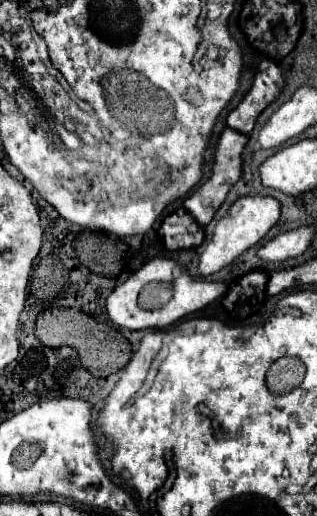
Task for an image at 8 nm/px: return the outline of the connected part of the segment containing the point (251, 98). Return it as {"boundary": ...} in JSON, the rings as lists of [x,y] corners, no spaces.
{"boundary":[[[264,58],[258,66],[250,92],[228,114],[228,120],[226,120],[228,126],[236,128],[242,134],[250,134],[256,124],[256,118],[262,114],[262,110],[268,104],[272,104],[280,96],[284,86],[286,86],[286,78],[284,78],[282,68],[274,60]]]}

